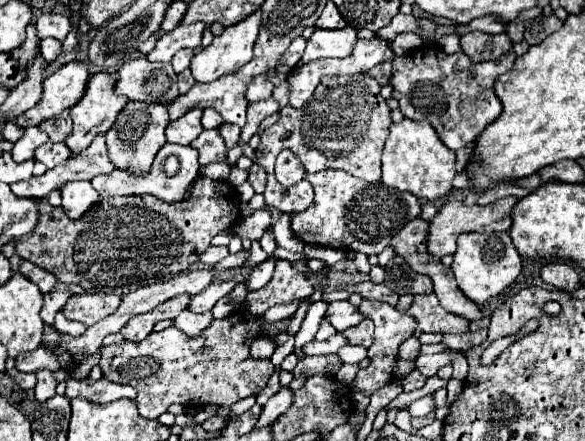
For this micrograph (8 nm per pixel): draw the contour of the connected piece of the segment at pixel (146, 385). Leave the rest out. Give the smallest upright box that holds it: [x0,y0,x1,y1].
[100,311,290,419]

